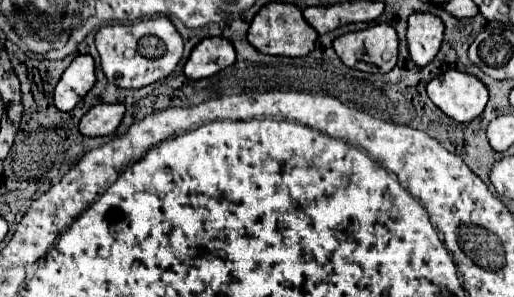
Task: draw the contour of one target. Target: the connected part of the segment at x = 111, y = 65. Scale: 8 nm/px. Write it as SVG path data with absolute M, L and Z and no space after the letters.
M167 16L137 20L133 24L103 26L95 34L95 46L109 82L119 88L143 88L169 76L183 56L183 40Z

